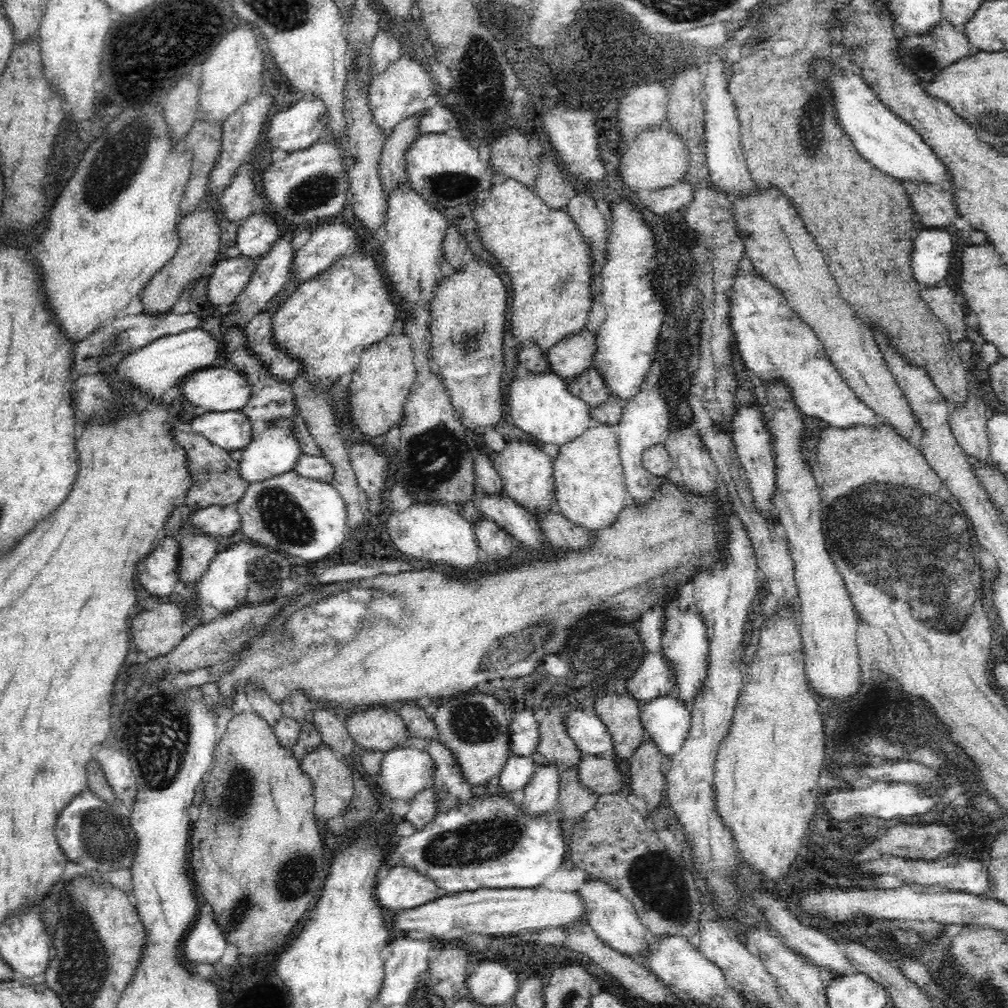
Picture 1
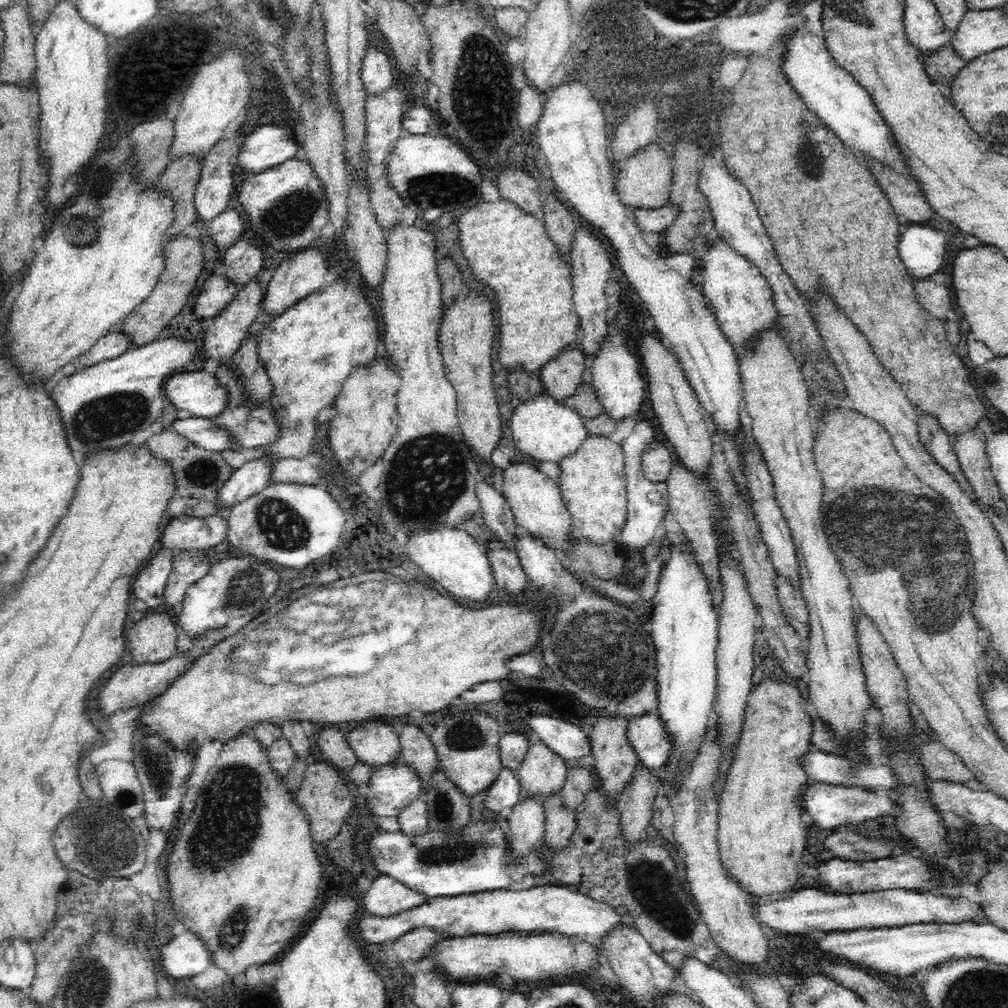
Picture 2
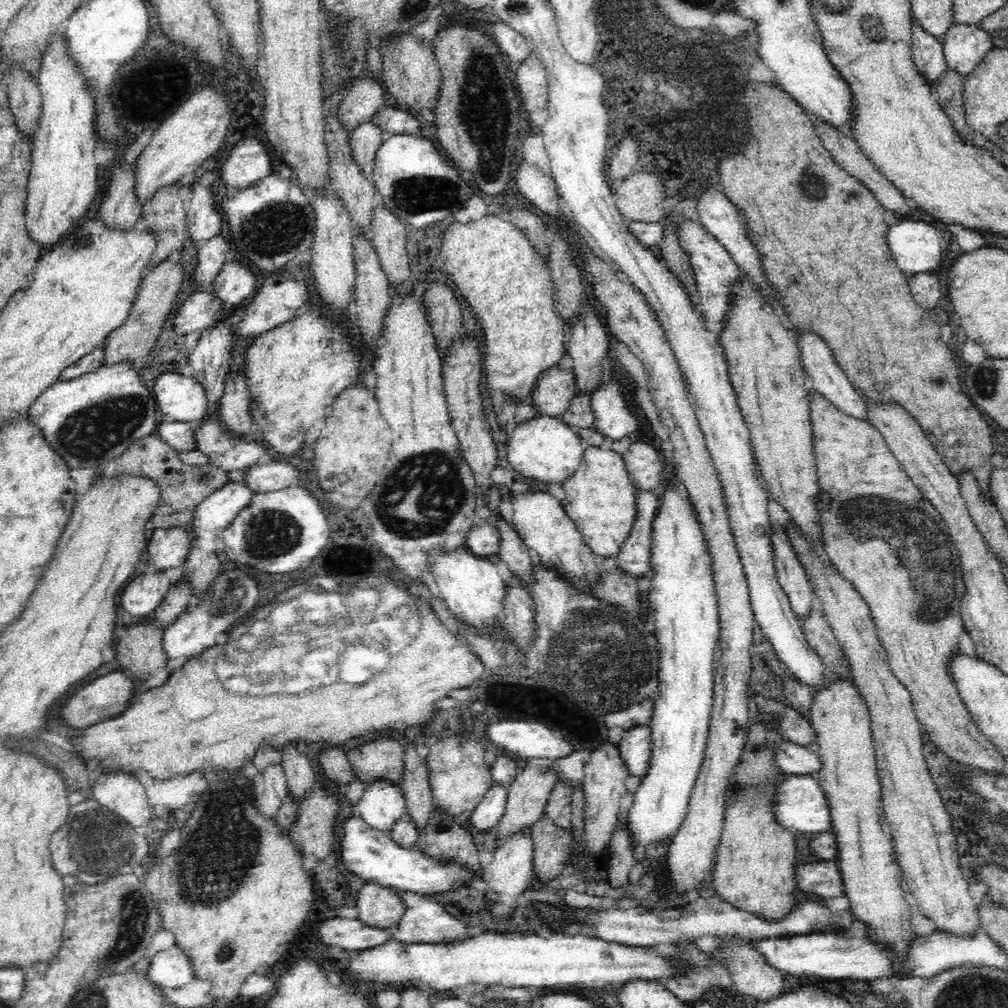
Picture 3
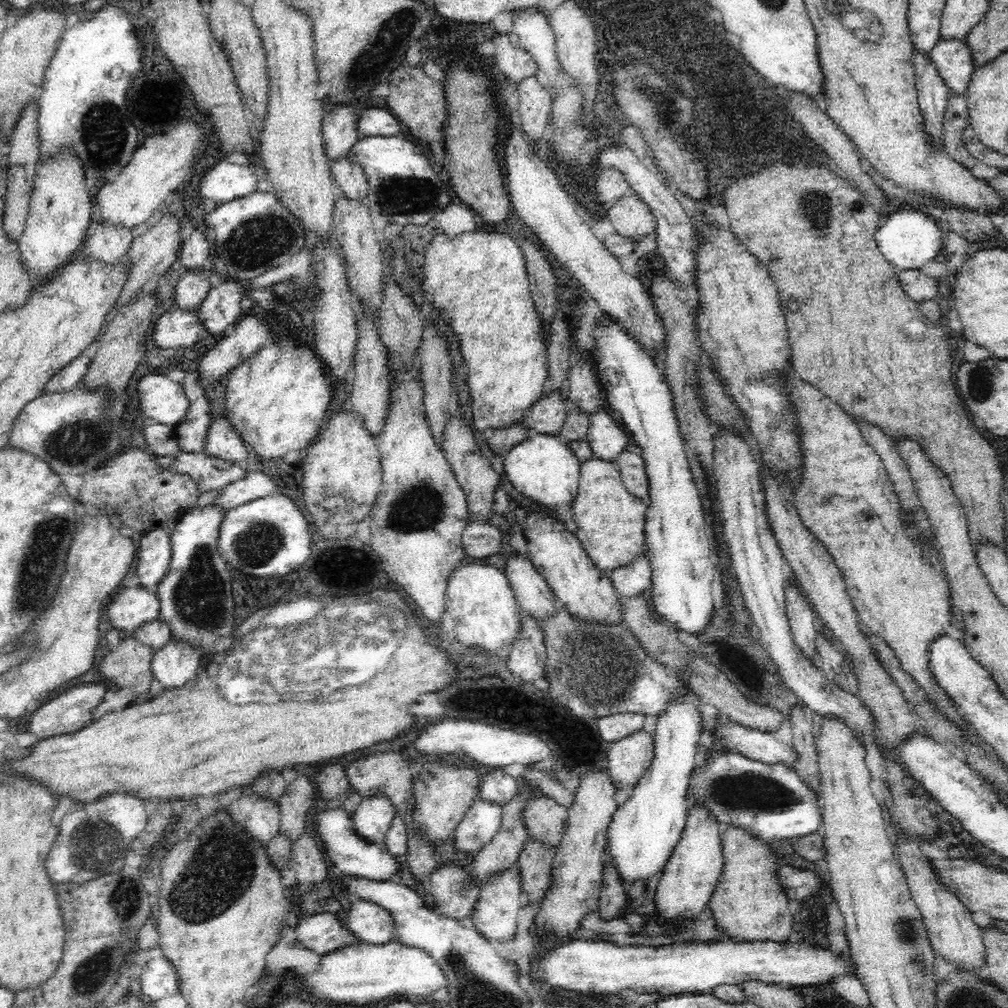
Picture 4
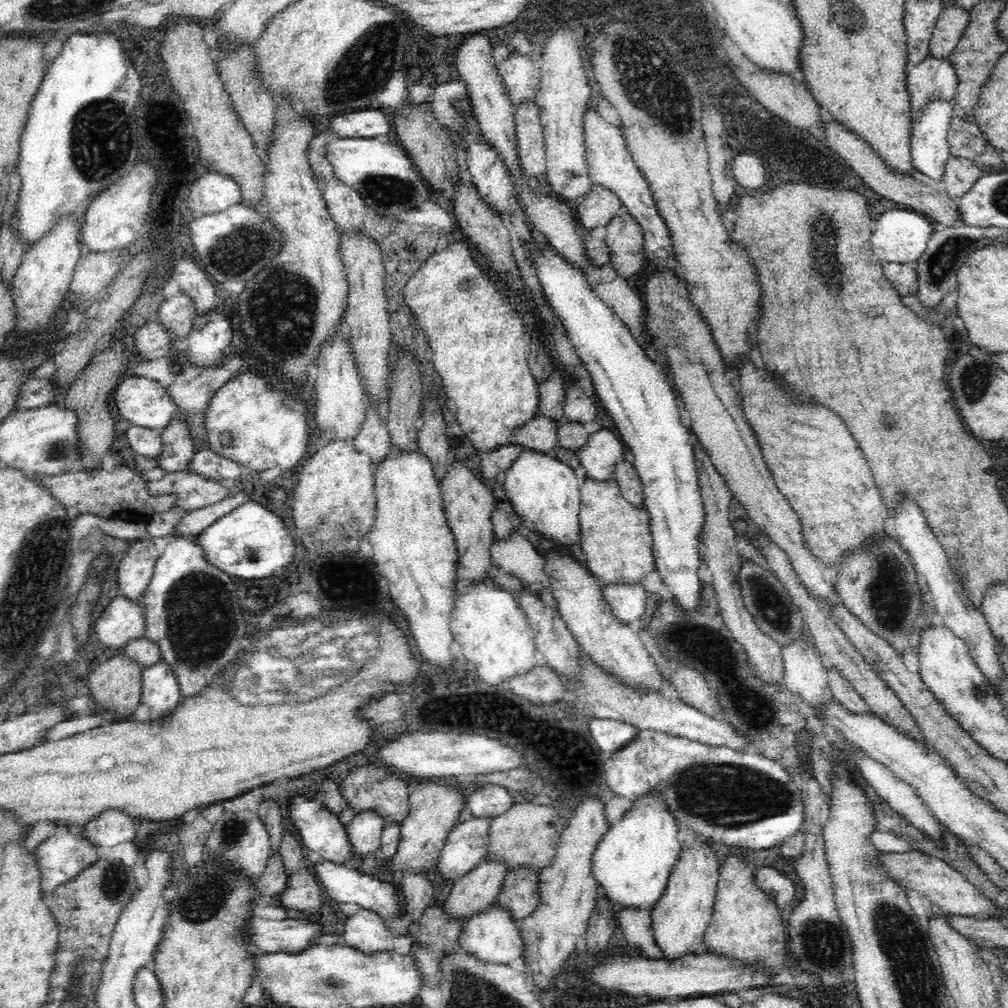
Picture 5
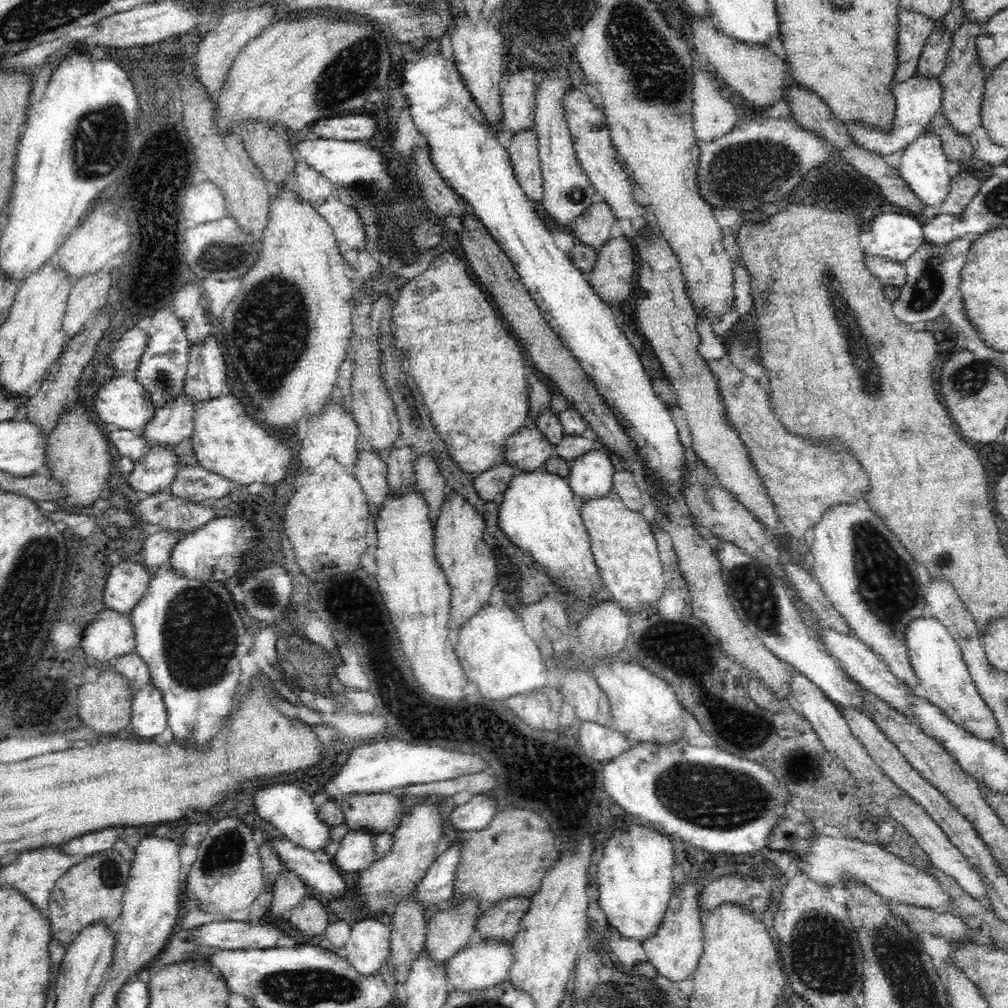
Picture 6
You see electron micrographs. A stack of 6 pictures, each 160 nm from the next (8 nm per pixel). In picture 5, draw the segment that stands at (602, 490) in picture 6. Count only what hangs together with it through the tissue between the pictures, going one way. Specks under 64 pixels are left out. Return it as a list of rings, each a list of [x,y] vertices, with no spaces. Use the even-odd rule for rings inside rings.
[[[604,426],[589,436],[586,444],[577,451],[586,478],[594,481],[612,478],[616,465],[624,454],[623,443],[620,435]]]

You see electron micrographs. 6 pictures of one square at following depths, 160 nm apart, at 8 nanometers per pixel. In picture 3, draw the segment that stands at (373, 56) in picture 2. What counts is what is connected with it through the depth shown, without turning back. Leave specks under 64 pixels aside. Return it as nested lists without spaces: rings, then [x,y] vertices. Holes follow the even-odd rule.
[[[367,75],[354,79],[346,91],[341,107],[337,110],[341,124],[351,133],[363,121],[371,120],[376,111],[385,105],[385,88],[380,79],[366,79]]]

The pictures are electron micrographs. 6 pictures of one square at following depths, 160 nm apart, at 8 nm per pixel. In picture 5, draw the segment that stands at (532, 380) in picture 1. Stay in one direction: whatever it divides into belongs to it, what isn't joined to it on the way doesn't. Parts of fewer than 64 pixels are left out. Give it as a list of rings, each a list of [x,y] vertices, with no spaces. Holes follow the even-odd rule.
[[[523,450],[506,470],[503,485],[507,492],[512,510],[520,520],[532,522],[532,530],[539,532],[542,538],[557,544],[558,548],[569,548],[580,543],[579,512],[581,509],[580,486],[576,472],[568,464],[558,460],[551,452],[534,452]]]

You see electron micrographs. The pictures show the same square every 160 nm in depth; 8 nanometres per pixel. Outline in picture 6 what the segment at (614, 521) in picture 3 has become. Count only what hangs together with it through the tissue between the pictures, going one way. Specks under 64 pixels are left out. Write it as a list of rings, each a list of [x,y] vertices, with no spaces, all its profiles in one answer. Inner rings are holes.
[[[612,490],[606,496],[582,501],[581,519],[588,531],[598,574],[615,601],[633,612],[642,610],[644,604],[650,606],[658,602],[666,590],[664,564],[656,548],[652,526],[642,517],[642,513],[626,508],[618,493]]]

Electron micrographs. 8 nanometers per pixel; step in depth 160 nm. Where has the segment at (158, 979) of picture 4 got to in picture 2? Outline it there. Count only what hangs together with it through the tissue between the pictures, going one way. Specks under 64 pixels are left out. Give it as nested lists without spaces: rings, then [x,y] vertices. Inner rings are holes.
[[[189,930],[171,939],[161,950],[160,964],[171,981],[192,978],[214,962],[205,942]]]

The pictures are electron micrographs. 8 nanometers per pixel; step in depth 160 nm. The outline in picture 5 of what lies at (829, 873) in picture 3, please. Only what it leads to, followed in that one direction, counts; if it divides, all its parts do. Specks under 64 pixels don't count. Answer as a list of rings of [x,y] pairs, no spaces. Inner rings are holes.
[[[764,866],[764,868],[754,870],[754,873],[757,876],[758,889],[766,890],[766,893],[770,894],[778,908],[785,909],[784,906],[794,900],[798,888],[782,872]]]

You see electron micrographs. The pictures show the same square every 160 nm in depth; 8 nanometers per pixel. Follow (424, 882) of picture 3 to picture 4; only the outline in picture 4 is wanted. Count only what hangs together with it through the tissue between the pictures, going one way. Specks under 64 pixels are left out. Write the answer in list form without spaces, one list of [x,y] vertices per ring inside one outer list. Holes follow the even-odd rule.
[[[342,807],[318,812],[314,816],[314,830],[322,842],[322,848],[326,850],[325,856],[329,864],[344,870],[342,873],[361,876],[366,880],[388,882],[398,872],[398,862],[396,862],[394,854],[388,854],[388,850],[382,852],[382,848],[386,848],[385,844],[374,844],[374,842],[366,841],[358,836],[354,829],[352,816],[346,813],[346,810],[342,810]]]

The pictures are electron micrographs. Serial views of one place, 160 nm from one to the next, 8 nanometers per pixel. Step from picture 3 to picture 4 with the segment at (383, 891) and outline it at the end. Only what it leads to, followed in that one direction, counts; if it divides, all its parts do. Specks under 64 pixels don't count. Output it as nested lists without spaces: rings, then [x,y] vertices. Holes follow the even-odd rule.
[[[356,899],[344,920],[346,928],[366,944],[386,944],[394,937],[393,916],[380,904]]]

